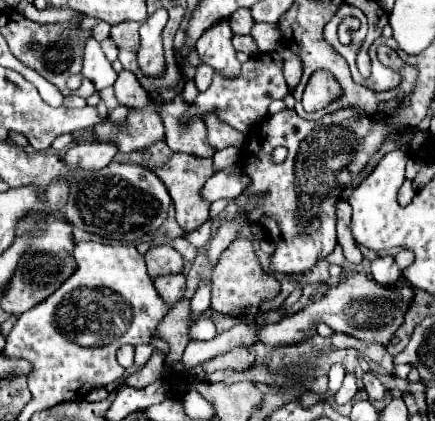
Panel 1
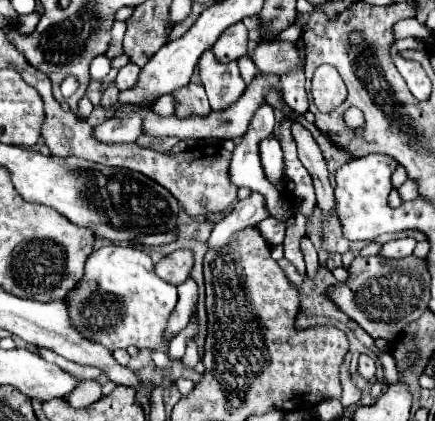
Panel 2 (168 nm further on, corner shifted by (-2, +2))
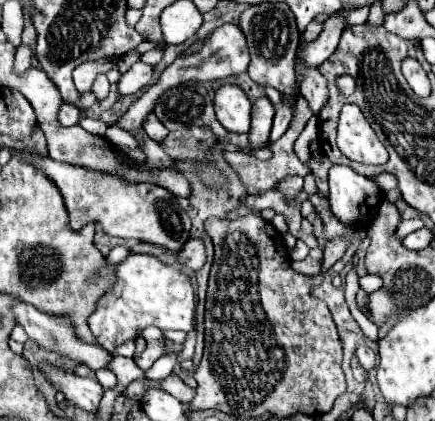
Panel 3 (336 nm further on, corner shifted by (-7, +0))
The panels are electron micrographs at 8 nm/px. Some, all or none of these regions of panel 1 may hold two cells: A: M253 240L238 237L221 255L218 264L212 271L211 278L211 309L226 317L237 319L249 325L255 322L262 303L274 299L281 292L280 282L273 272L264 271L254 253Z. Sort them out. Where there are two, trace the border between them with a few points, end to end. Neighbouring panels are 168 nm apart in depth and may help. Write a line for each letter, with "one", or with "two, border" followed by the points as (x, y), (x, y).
A: one

